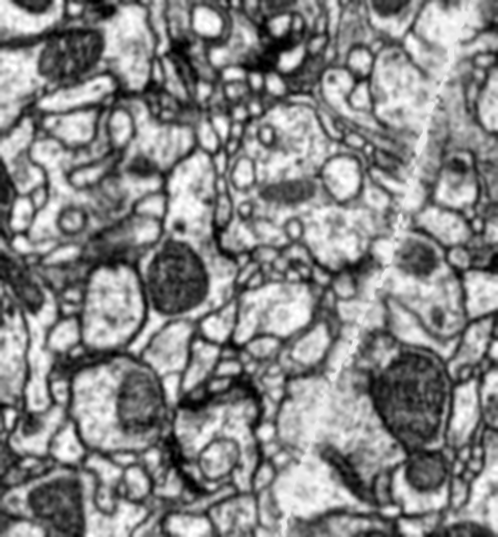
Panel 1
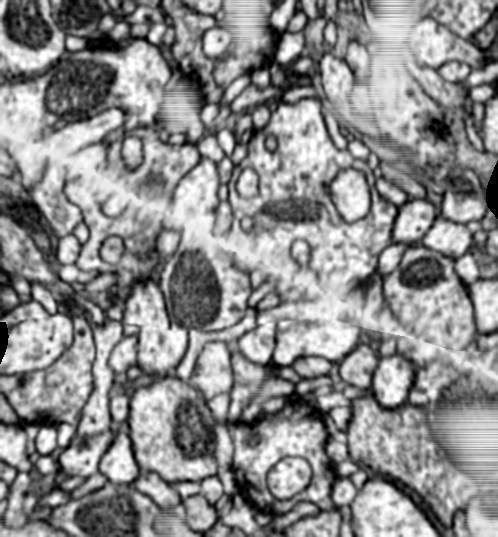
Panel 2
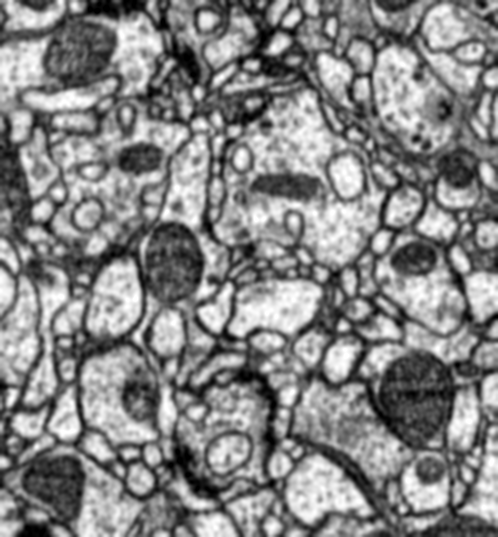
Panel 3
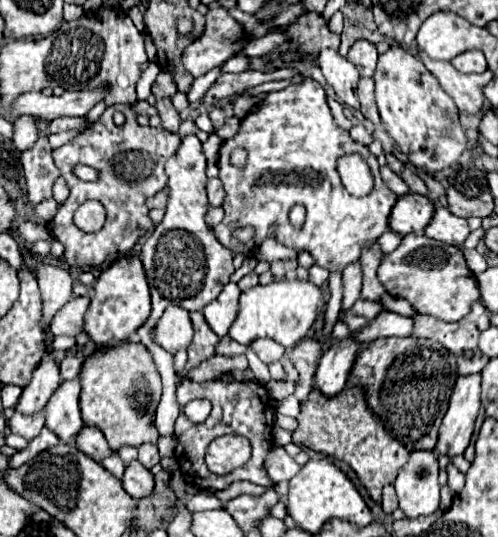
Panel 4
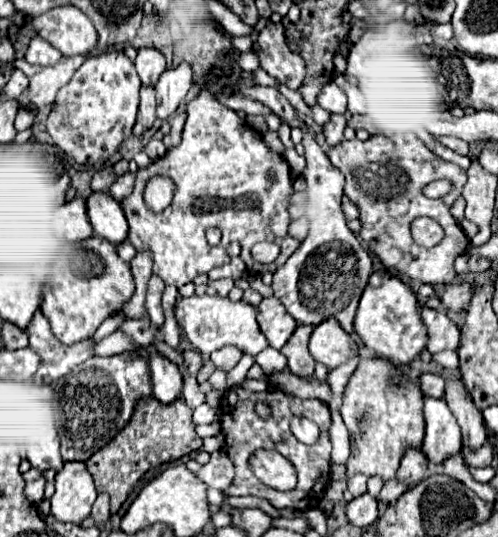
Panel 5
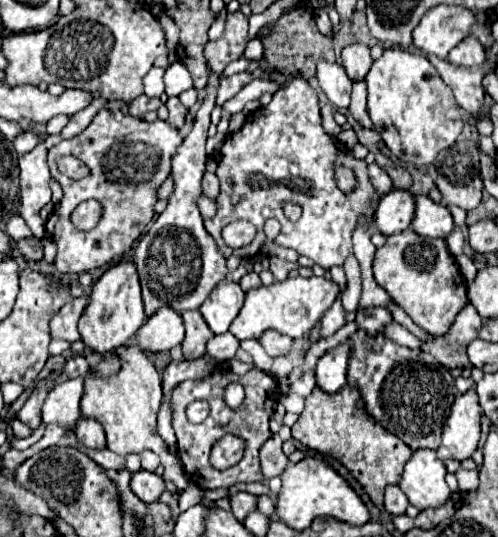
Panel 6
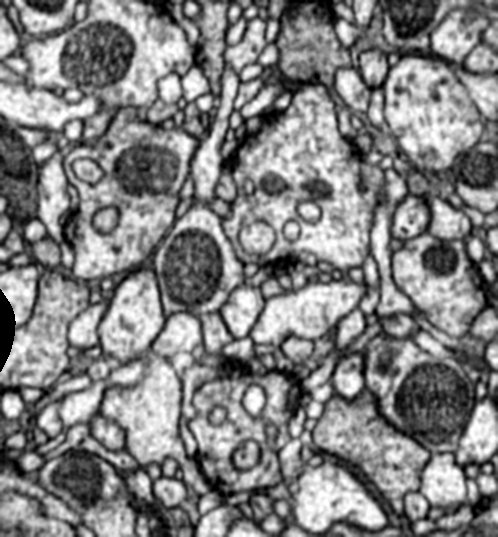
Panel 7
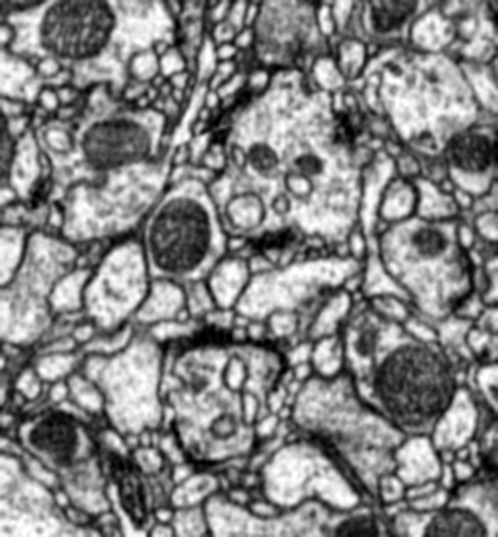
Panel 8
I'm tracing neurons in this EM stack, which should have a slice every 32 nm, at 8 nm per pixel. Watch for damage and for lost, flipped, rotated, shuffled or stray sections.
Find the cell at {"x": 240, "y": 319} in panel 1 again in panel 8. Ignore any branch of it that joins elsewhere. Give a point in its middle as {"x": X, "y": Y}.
{"x": 280, "y": 290}

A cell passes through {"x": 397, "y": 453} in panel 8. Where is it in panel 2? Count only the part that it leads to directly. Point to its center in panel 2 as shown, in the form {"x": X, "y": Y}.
{"x": 491, "y": 531}

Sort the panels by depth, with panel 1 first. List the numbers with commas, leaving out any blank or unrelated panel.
1, 2, 3, 4, 5, 6, 7, 8

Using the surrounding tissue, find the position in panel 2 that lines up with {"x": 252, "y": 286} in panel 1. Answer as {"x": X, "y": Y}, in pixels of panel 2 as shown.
{"x": 268, "y": 306}

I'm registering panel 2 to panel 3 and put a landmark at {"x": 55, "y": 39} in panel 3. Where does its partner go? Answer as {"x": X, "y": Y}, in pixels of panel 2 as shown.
{"x": 52, "y": 77}

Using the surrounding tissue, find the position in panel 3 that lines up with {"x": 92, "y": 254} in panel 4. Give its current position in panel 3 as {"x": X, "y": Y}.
{"x": 89, "y": 254}

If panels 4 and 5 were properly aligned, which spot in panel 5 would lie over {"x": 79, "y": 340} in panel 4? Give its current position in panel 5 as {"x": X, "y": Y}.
{"x": 428, "y": 354}

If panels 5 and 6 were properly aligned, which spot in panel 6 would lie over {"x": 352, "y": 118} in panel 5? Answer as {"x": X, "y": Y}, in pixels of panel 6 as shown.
{"x": 160, "y": 98}

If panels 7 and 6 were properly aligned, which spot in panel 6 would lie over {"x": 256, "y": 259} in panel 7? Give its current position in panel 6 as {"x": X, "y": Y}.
{"x": 237, "y": 255}

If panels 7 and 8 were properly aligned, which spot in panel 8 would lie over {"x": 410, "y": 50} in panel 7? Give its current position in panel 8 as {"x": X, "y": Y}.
{"x": 390, "y": 38}

